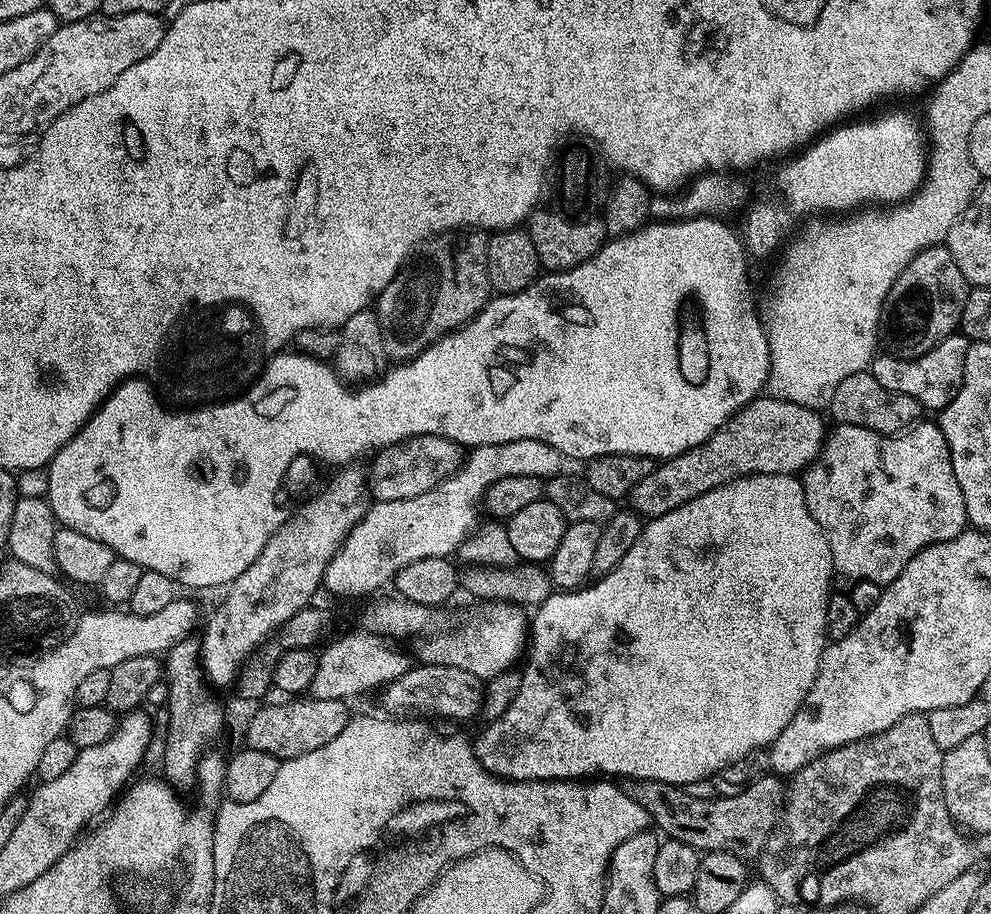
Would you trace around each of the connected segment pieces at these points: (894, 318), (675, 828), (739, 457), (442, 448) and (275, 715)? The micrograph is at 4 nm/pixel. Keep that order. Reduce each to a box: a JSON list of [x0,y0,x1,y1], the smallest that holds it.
[[879,244,970,360],[626,774,786,858],[630,394,826,517],[366,436,462,502],[247,695,350,762]]

